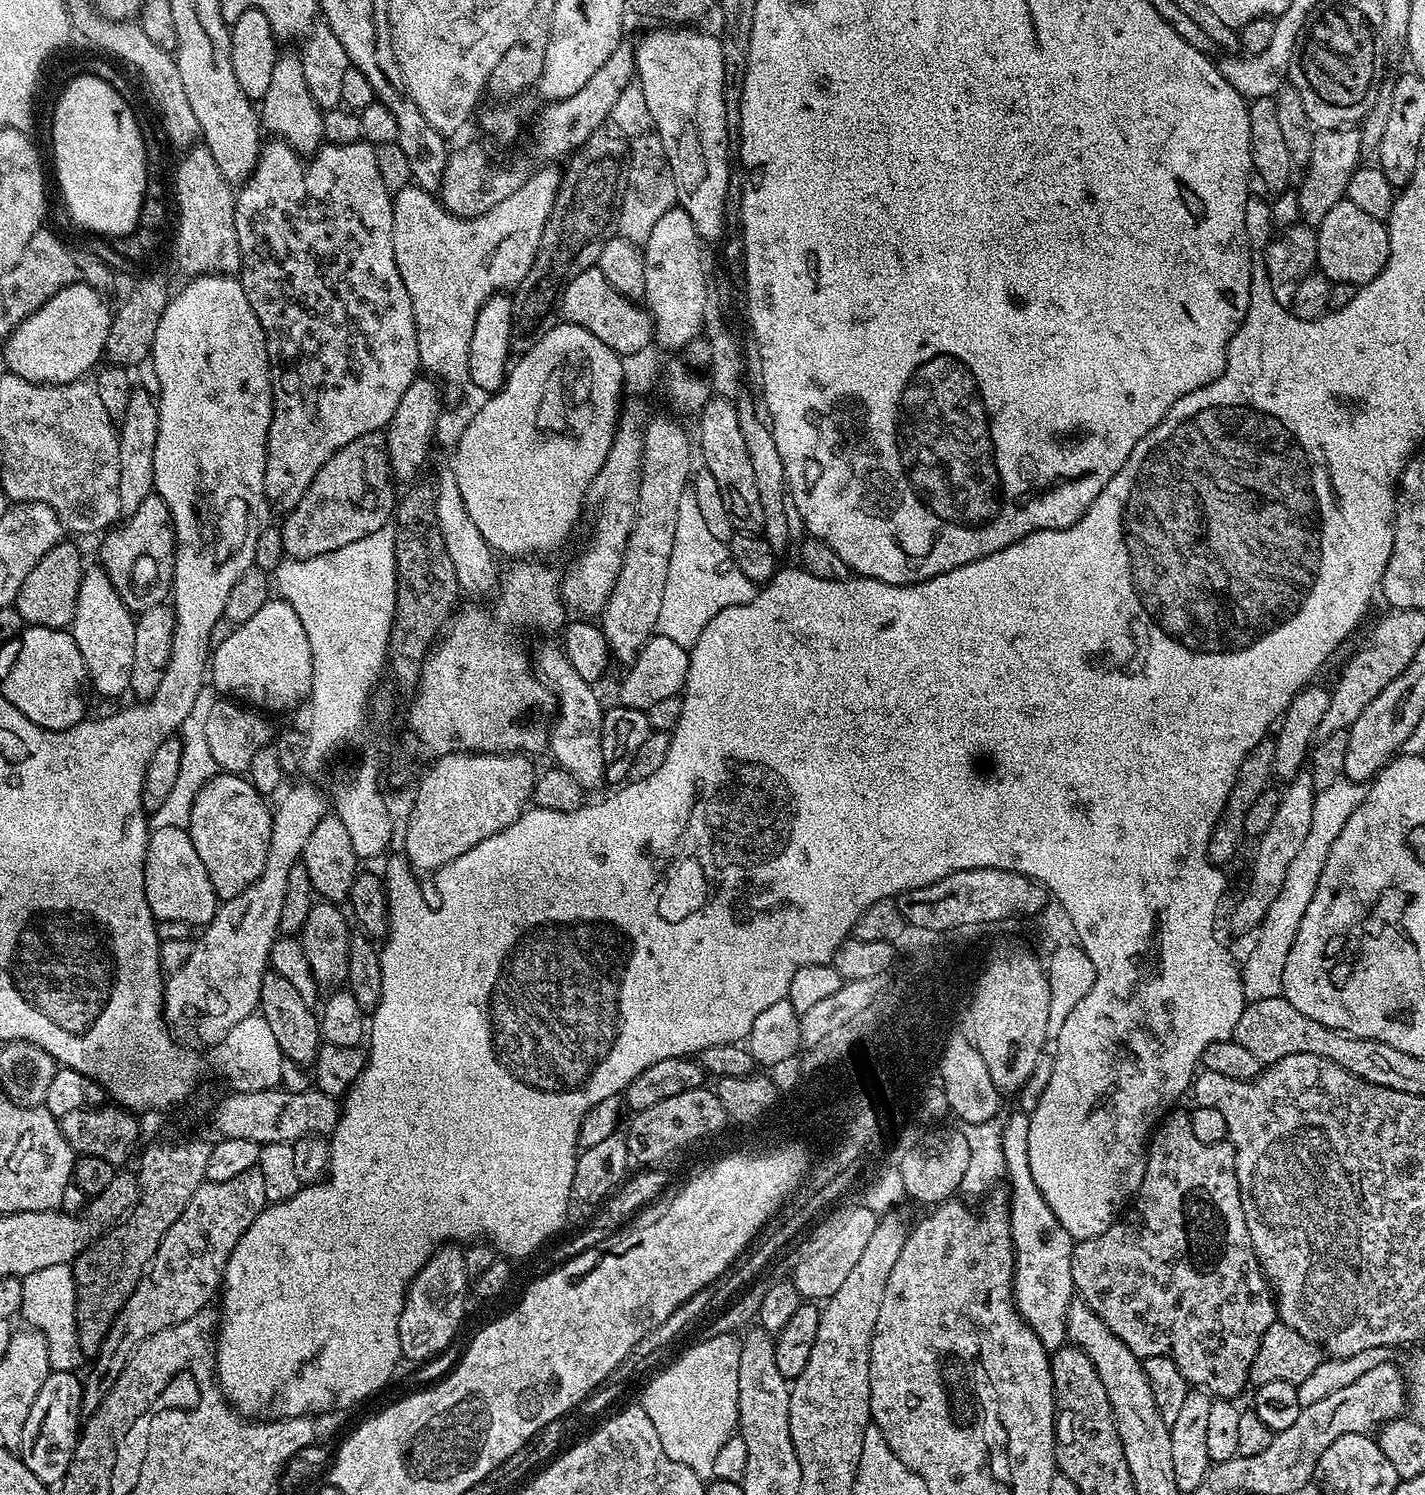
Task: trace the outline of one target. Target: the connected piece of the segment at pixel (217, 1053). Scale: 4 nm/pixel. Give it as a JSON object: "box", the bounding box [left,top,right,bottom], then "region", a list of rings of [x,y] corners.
{"box":[211,1014,286,1092],"region":[[[253,1014],[242,1018],[234,1030],[226,1034],[211,1049],[212,1064],[220,1068],[220,1072],[233,1084],[232,1088],[237,1092],[264,1091],[267,1088],[279,1088],[284,1076],[286,1061],[270,1025],[266,1018],[259,1014]]]}

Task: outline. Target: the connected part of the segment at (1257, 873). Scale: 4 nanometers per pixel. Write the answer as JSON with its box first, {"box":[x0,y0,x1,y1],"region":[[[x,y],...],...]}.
{"box":[1230,770,1317,933],"region":[[[1302,770],[1293,780],[1287,781],[1286,787],[1280,792],[1278,810],[1274,819],[1270,821],[1270,827],[1266,834],[1262,834],[1255,841],[1256,857],[1252,860],[1252,877],[1248,880],[1248,893],[1236,904],[1232,912],[1230,928],[1233,933],[1255,933],[1264,920],[1266,910],[1270,910],[1270,902],[1278,898],[1278,890],[1282,890],[1282,882],[1286,878],[1286,869],[1290,862],[1298,855],[1298,849],[1302,847],[1302,841],[1306,839],[1306,833],[1310,830],[1310,817],[1314,812],[1314,798],[1317,791],[1312,787],[1311,771]]]}

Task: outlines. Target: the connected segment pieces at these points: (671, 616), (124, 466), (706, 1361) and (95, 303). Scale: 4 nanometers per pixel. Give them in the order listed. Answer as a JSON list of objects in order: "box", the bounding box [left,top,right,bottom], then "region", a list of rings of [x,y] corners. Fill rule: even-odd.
[{"box":[656,490,758,649],"region":[[[692,490],[682,494],[682,502],[678,502],[678,526],[674,530],[674,546],[670,550],[670,570],[666,574],[666,594],[662,594],[662,610],[658,614],[656,632],[659,635],[670,638],[673,642],[678,642],[678,646],[692,649],[698,642],[702,630],[722,610],[730,606],[742,606],[750,602],[758,591],[758,586],[738,570],[734,562],[732,552],[727,543],[718,541],[710,534],[709,528],[705,525],[701,511],[698,510],[698,501]]]},{"box":[118,386,160,513],"region":[[[140,386],[133,387],[126,414],[118,418],[118,502],[121,513],[138,510],[140,503],[154,492],[154,446],[158,442],[158,422],[160,405],[157,397],[152,396]]]},{"box":[642,1333,741,1478],"region":[[[733,1333],[708,1336],[688,1348],[669,1368],[664,1368],[644,1388],[642,1407],[654,1422],[662,1450],[690,1466],[702,1478],[712,1476],[718,1450],[737,1431],[738,1418],[738,1360],[741,1341]]]},{"box":[3,284,114,384],"region":[[[72,284],[69,288],[58,290],[58,294],[48,297],[48,301],[38,311],[30,313],[7,340],[3,341],[3,367],[18,374],[18,378],[26,378],[26,382],[35,384],[75,384],[81,378],[87,377],[84,375],[88,371],[91,373],[101,363],[106,338],[112,325],[114,312],[111,307],[108,309],[104,294],[101,289],[92,288],[88,284]]]}]

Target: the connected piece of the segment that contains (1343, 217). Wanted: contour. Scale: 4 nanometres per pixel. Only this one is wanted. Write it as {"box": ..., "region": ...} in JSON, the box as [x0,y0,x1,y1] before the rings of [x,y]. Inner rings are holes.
{"box":[1316,198,1389,284],"region":[[[1347,198],[1339,200],[1316,228],[1316,263],[1333,284],[1368,284],[1382,274],[1389,254],[1385,221],[1370,217]]]}

